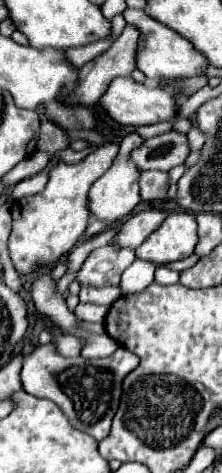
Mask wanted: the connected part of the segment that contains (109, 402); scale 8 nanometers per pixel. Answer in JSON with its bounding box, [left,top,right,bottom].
[21,345,139,441]

